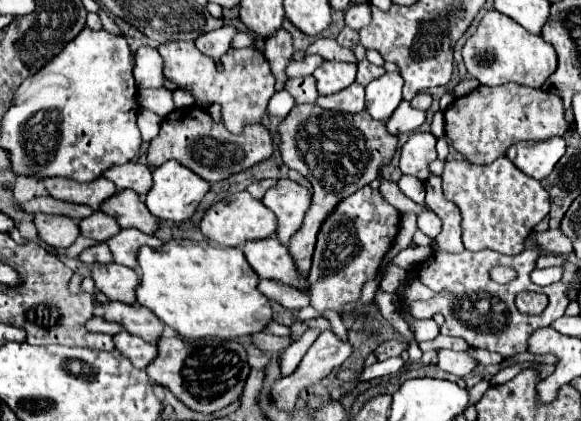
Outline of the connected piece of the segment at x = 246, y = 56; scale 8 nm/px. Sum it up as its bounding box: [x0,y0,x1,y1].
[158,41,276,135]

